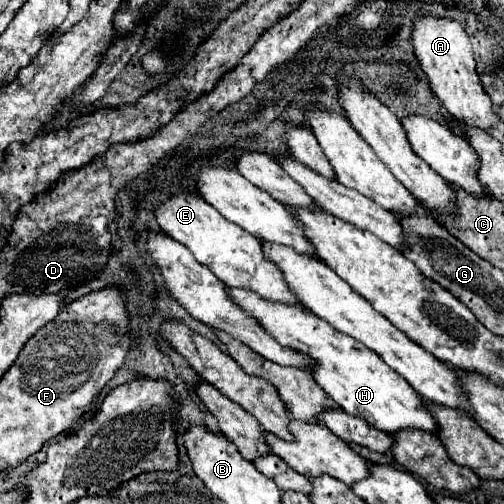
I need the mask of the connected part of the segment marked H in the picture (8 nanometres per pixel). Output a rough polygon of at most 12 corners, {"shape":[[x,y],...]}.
{"shape":[[232,302],[314,362],[344,412],[388,434],[436,432],[420,396],[372,350],[298,304]]}

